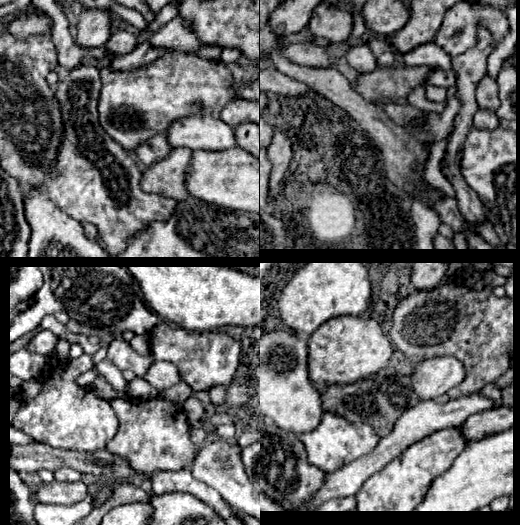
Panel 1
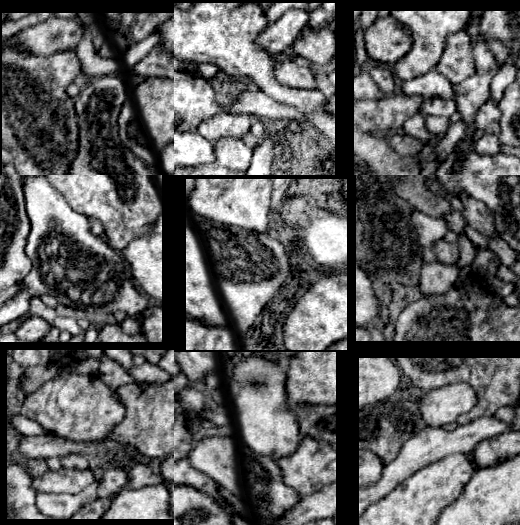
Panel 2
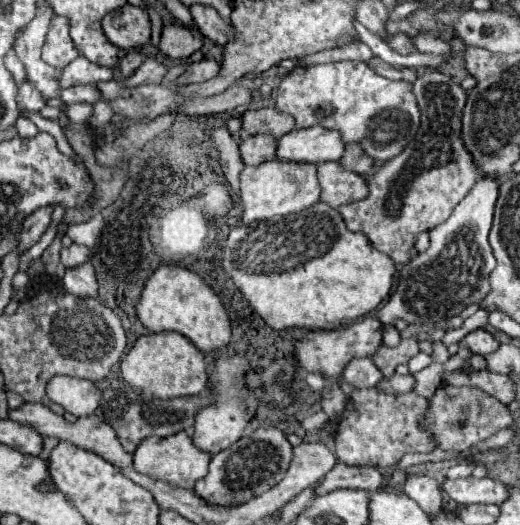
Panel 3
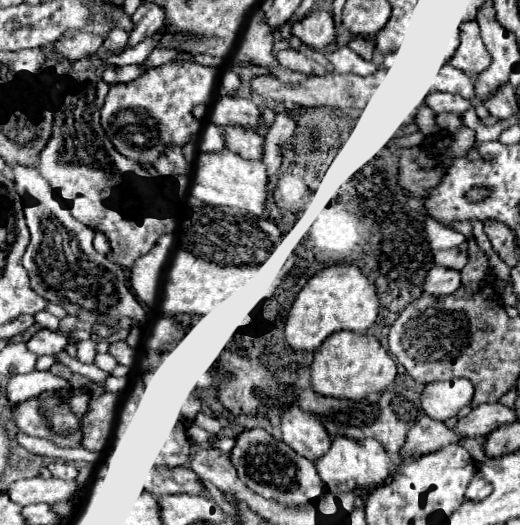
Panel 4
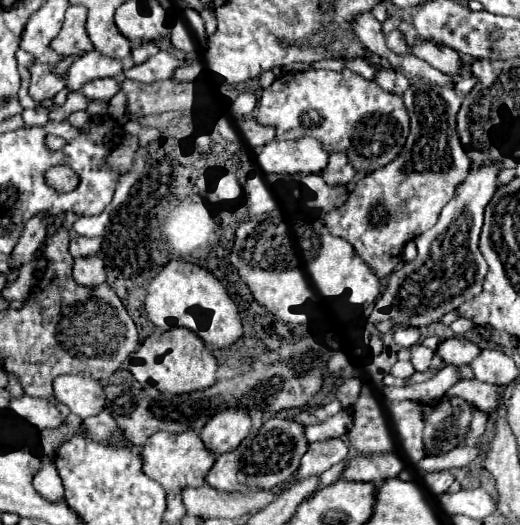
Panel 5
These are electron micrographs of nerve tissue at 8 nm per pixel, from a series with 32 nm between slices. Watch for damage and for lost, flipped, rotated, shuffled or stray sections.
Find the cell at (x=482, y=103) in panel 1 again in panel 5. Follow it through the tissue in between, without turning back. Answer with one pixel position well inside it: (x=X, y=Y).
(x=43, y=85)

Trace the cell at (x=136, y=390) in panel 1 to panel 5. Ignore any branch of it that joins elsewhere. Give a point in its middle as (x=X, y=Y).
(x=428, y=391)

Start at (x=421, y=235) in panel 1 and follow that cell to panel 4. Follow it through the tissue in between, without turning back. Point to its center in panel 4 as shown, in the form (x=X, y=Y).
(x=443, y=238)

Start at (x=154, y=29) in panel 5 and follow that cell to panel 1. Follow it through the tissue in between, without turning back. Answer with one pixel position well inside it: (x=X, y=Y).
(x=386, y=13)

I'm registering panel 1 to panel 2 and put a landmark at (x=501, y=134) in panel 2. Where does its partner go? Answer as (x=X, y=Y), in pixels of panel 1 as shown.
(x=499, y=106)

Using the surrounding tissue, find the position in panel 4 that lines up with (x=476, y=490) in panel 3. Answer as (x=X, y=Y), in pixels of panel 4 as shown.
(x=46, y=490)

